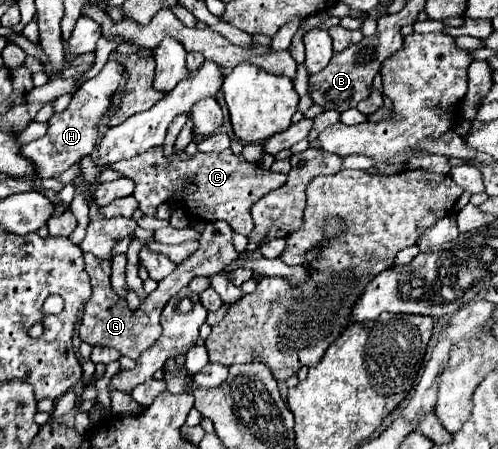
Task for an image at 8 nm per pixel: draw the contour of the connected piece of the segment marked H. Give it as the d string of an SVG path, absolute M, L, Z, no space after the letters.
M108 59L104 69L96 77L82 83L80 89L72 95L70 107L60 115L52 115L52 119L48 121L50 125L48 133L28 143L26 147L22 147L24 159L30 159L34 167L38 167L38 179L58 177L60 173L70 169L74 163L78 163L84 155L90 155L94 151L98 143L98 125L102 117L112 109L112 97L120 87L122 73L124 73L124 67L118 61Z

